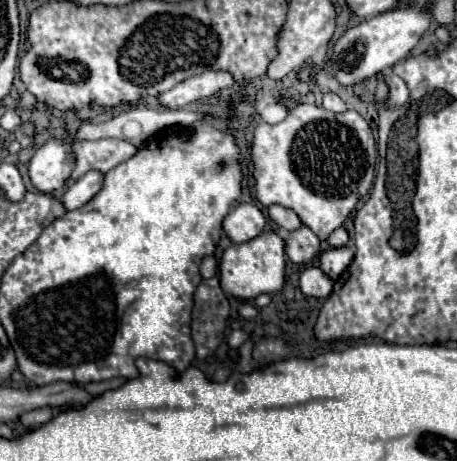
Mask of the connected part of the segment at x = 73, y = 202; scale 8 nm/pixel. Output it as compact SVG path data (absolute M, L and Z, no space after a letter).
M89 170L85 176L73 182L59 200L65 206L65 210L77 210L101 190L101 184L103 184L103 174L99 170Z

